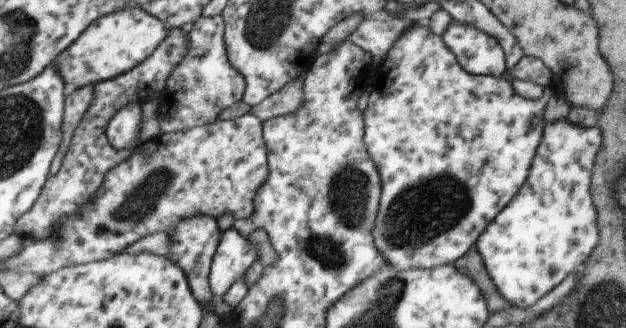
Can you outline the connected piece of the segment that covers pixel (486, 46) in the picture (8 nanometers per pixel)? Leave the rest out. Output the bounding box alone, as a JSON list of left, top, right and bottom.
[441,20,507,78]

